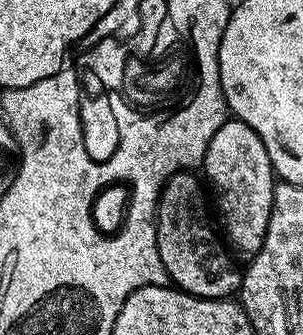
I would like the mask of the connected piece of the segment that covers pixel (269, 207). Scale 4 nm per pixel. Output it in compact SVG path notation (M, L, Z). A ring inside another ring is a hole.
M228 119L219 128L217 135L213 135L203 156L201 173L205 181L207 176L206 184L217 210L217 221L221 229L223 224L226 244L236 254L244 253L244 258L254 257L257 251L261 251L261 243L265 243L265 231L269 227L269 215L273 211L273 191L277 184L269 151L265 151L265 143L261 143L259 133L241 120Z

